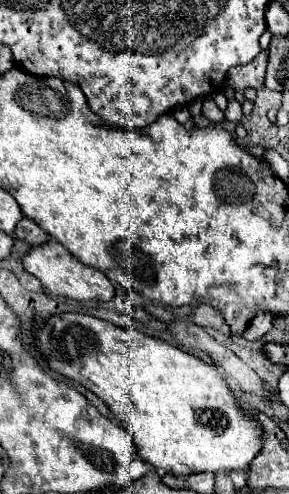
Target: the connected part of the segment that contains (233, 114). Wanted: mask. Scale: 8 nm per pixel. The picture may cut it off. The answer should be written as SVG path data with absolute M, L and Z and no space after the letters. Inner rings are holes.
M236 99L228 103L228 107L226 107L224 115L226 115L226 119L228 119L228 121L232 121L232 123L240 123L240 119L244 117L244 113L242 113L242 107L240 107L240 103L238 103Z

